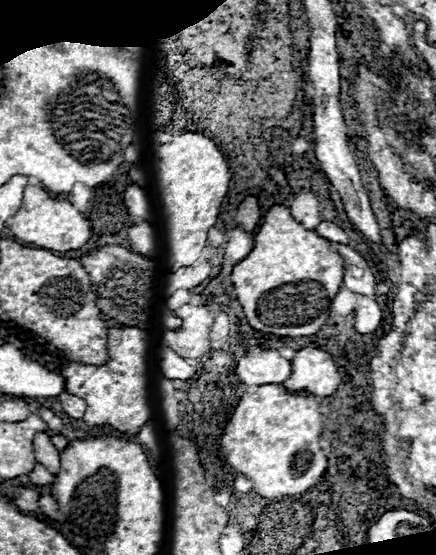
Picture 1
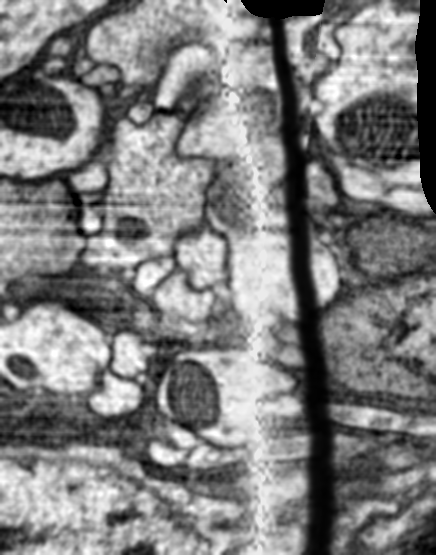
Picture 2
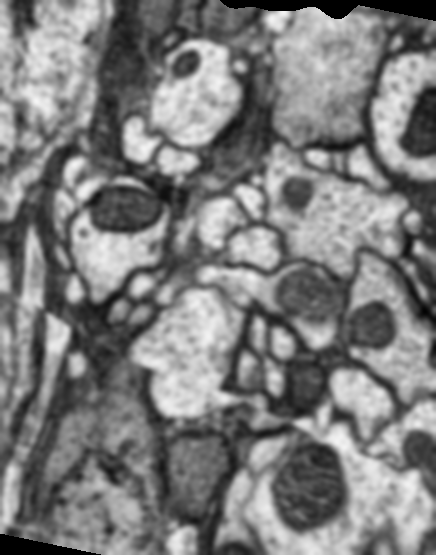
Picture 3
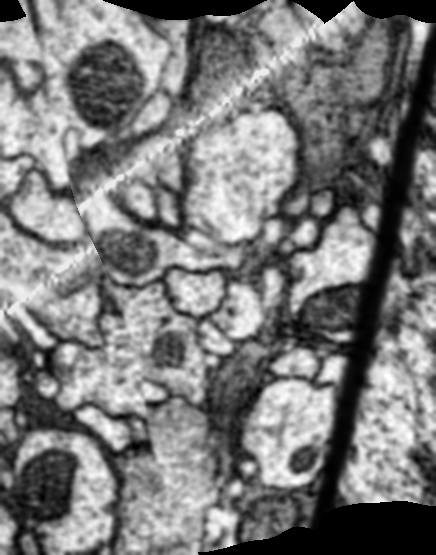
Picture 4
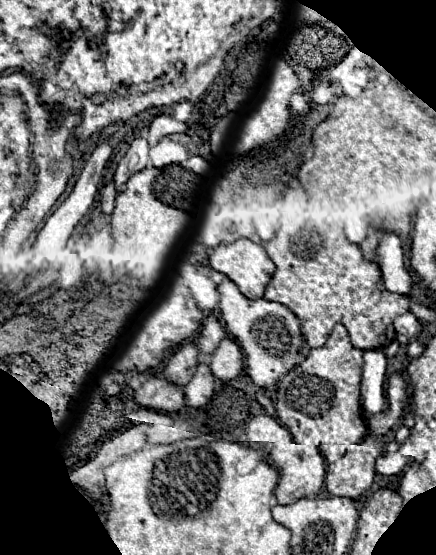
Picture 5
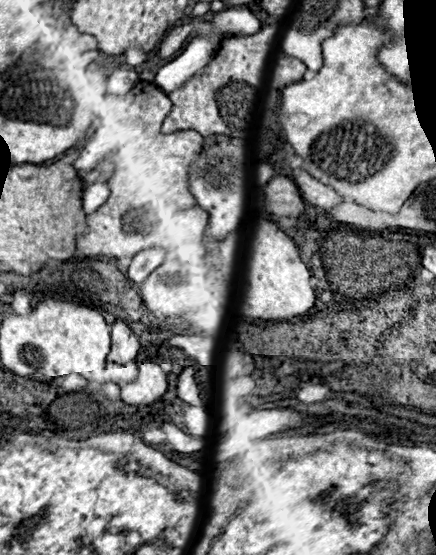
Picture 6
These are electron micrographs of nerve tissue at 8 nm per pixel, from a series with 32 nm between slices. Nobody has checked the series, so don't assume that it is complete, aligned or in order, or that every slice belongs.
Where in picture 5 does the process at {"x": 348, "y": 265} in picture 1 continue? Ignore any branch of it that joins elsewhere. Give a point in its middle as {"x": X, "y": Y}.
{"x": 136, "y": 158}

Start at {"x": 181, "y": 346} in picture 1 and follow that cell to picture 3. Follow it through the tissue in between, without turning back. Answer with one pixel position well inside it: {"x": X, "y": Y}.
{"x": 217, "y": 216}

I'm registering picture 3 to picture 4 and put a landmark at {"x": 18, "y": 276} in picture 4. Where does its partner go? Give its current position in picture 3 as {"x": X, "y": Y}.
{"x": 403, "y": 342}

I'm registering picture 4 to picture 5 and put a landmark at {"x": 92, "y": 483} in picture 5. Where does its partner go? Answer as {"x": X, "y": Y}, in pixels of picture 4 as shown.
{"x": 171, "y": 27}

